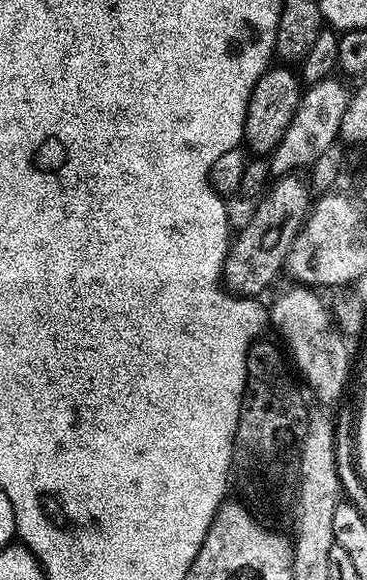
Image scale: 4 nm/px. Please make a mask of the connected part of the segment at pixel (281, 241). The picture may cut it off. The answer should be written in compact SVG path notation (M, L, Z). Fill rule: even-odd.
M281 176L276 179L277 183L274 184L273 187L270 188L269 191L265 194L265 199L262 200L261 203L257 206L257 211L254 212L253 215L249 218L249 223L246 224L245 227L242 228L241 231L236 231L235 237L230 241L229 244L229 251L227 252L227 256L225 257L225 263L223 264L223 268L221 269L221 281L223 283L224 289L228 291L228 293L237 295L238 298L251 298L256 299L258 296L257 294L261 294L264 292L265 289L268 288L269 285L272 284L273 281L277 278L277 273L280 275L282 271L285 269L285 257L287 256L287 252L291 248L291 244L295 240L295 236L301 231L302 226L305 225L306 219L308 218L310 211L311 211L311 191L310 187L300 182L300 177L297 176Z

